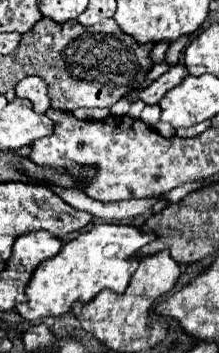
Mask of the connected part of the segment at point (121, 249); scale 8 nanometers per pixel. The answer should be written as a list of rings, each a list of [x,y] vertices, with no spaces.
[[[94,225],[90,231],[80,233],[76,239],[68,241],[56,257],[38,265],[30,285],[26,287],[28,301],[18,305],[16,311],[26,321],[36,321],[48,315],[64,315],[72,309],[74,301],[86,303],[102,289],[124,293],[130,277],[138,269],[138,249],[152,239],[156,239],[152,231],[142,231],[134,225]]]

